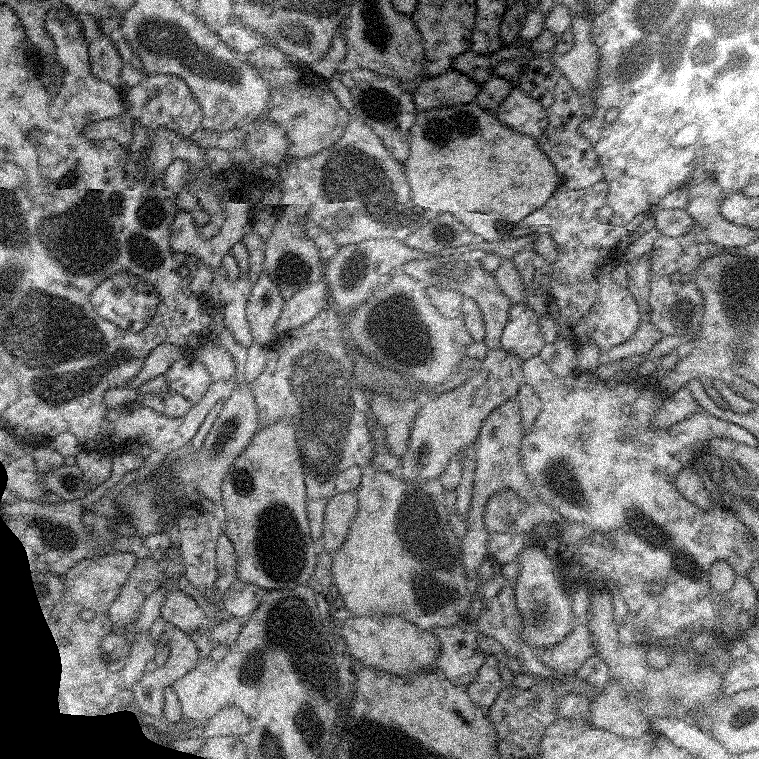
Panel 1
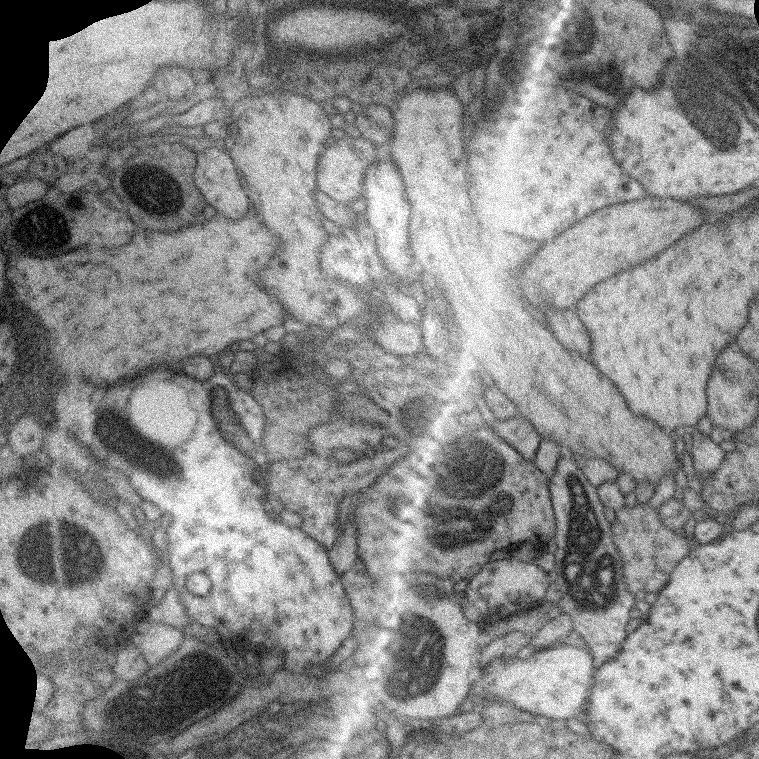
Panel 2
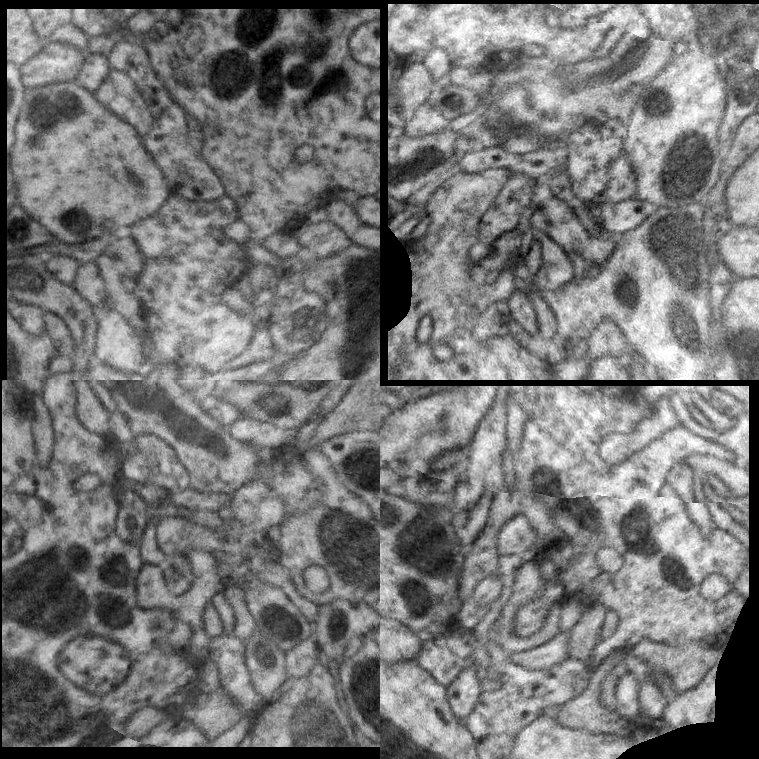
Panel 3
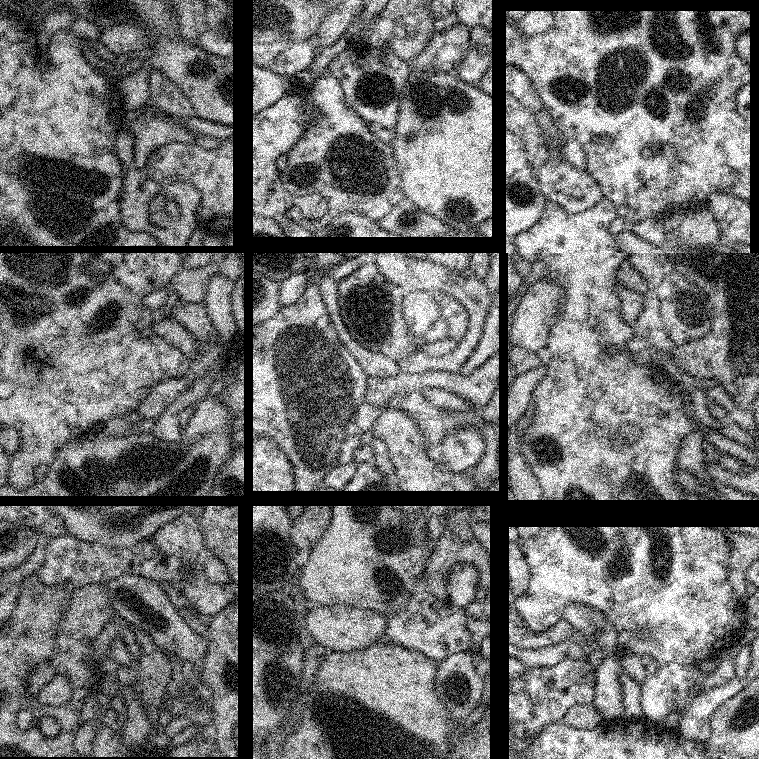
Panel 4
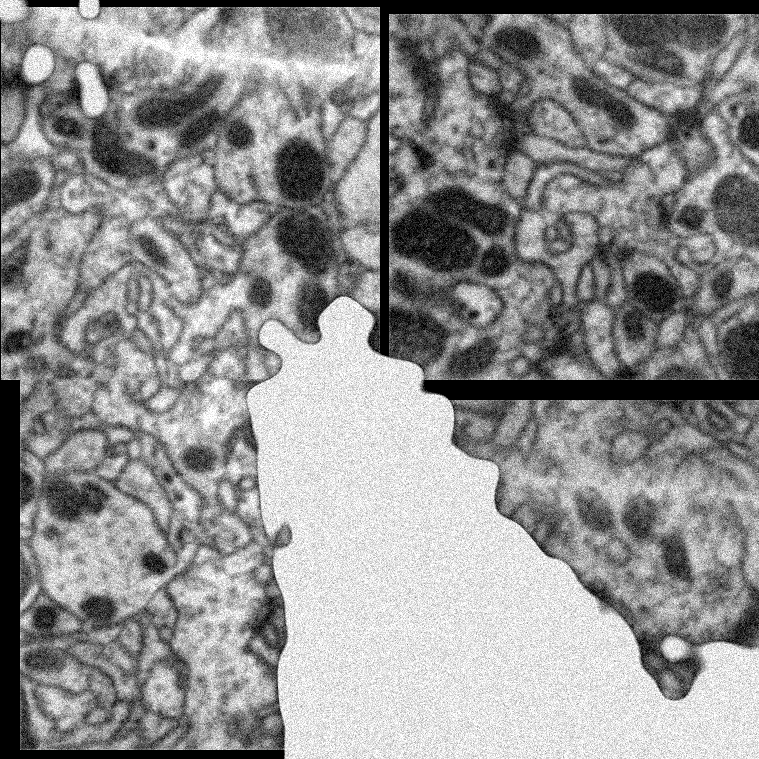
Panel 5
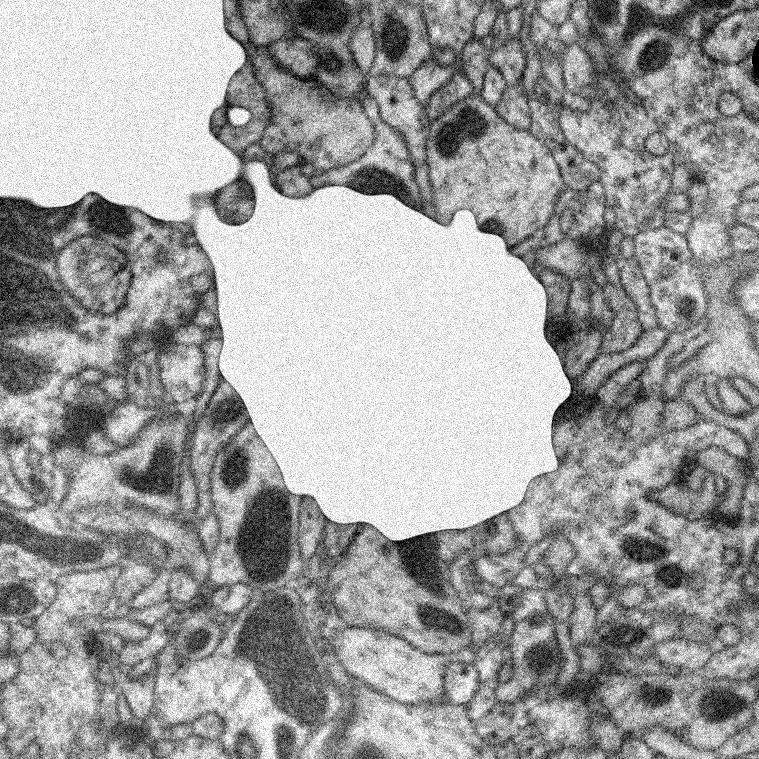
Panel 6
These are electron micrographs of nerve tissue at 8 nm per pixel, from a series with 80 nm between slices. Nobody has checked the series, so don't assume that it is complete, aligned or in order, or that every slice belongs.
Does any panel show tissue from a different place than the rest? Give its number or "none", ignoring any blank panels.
2

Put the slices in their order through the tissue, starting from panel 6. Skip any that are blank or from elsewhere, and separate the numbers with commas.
6, 1, 3, 5, 4

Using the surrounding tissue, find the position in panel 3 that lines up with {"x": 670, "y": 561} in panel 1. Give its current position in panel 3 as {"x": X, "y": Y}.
{"x": 663, "y": 573}

